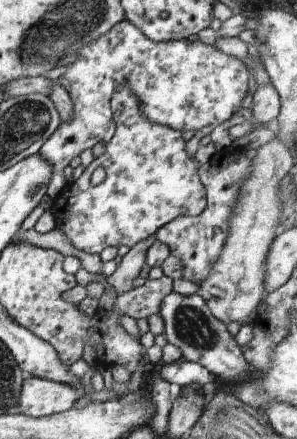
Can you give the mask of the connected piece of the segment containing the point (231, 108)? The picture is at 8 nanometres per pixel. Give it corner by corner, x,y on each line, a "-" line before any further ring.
126,19
117,22
106,34
88,43
79,57
57,78
70,95
72,114
60,122
39,152
52,165
53,175
47,194
55,199
67,185
63,170
95,144
110,142
115,133
111,98
118,85
128,85
143,104
143,113
152,122
173,129
200,130
208,124
227,121
242,107
242,99
254,87
248,66
238,58
224,54
215,45
199,40
150,40

